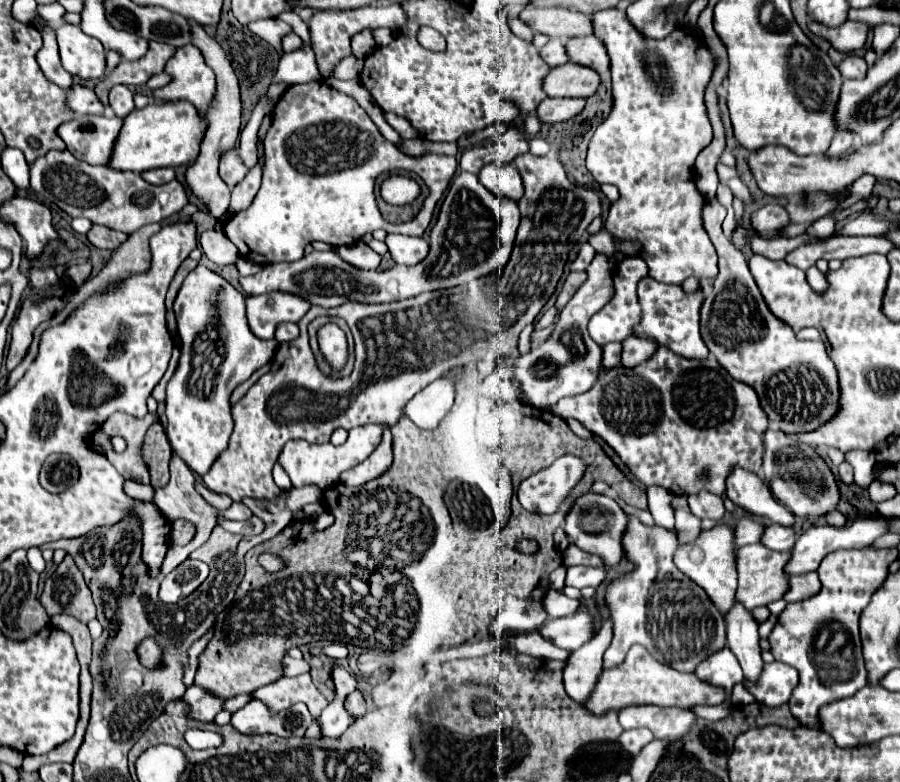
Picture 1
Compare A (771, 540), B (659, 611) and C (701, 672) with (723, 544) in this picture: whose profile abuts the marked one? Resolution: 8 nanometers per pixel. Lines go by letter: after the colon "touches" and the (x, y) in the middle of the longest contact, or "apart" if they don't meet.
A: apart
B: touches (694, 581)
C: apart

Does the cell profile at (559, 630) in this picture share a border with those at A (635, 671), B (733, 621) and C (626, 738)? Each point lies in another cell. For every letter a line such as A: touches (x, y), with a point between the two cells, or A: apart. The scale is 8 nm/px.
A: apart
B: apart
C: apart

